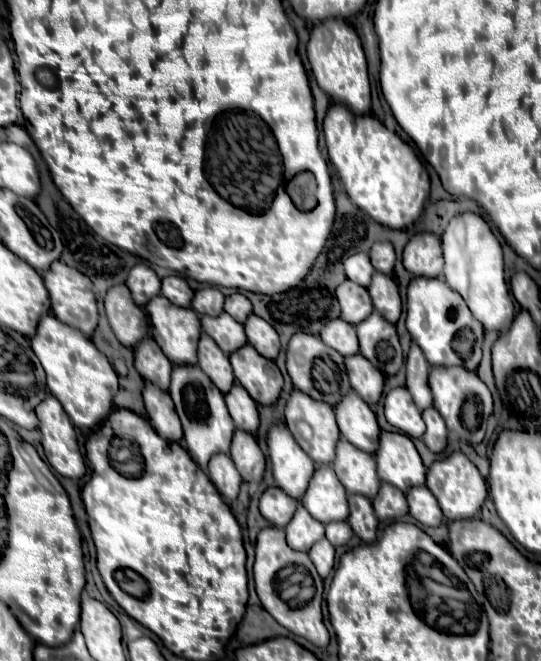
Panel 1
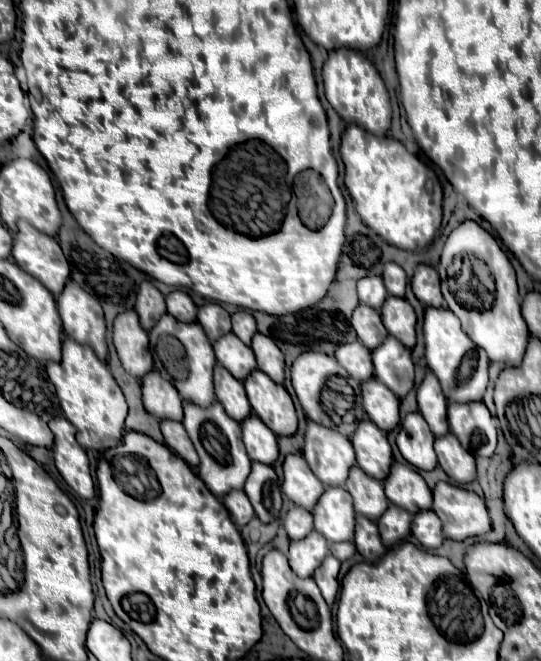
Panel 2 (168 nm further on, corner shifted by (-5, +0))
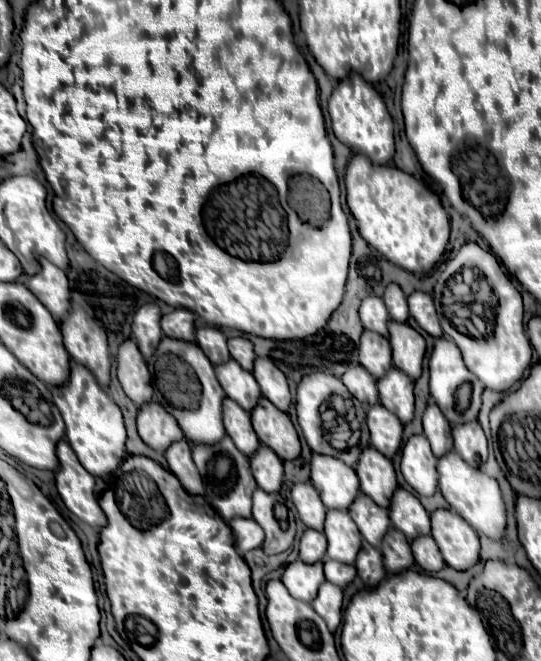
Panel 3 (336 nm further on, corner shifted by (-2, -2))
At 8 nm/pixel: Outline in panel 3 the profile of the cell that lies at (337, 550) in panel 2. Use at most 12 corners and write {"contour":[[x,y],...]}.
{"contour":[[324,562],[330,584],[346,588],[356,578],[354,566]]}

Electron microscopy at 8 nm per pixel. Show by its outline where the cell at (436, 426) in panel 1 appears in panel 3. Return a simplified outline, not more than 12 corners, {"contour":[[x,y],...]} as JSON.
{"contour":[[456,452],[438,460],[440,492],[480,538],[506,536],[498,482]]}

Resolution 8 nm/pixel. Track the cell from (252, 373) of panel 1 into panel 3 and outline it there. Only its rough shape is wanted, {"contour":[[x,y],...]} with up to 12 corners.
{"contour":[[262,398],[252,426],[280,460],[296,460],[300,442],[288,414]]}

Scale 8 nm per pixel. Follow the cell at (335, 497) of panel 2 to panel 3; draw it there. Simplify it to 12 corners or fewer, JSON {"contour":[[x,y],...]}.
{"contour":[[328,510],[328,558],[354,566],[362,536],[350,514]]}

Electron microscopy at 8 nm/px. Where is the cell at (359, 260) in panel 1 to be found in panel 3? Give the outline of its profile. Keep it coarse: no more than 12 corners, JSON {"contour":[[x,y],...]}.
{"contour":[[382,298],[362,300],[360,322],[388,338],[388,310]]}

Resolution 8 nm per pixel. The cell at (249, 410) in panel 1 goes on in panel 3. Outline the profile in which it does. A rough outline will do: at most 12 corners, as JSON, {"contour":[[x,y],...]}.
{"contour":[[260,446],[250,458],[258,486],[268,494],[280,492],[282,460]]}

